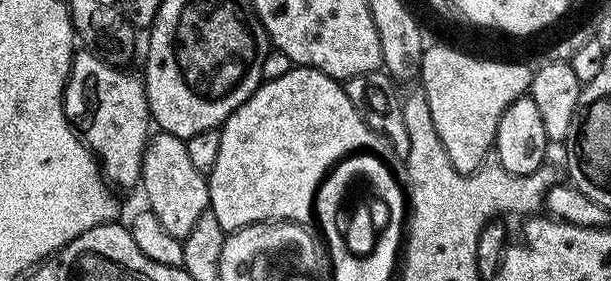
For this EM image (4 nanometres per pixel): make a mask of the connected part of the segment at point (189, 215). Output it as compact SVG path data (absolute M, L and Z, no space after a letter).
M157 132L144 149L140 164L139 184L144 185L148 196L147 208L170 235L185 239L194 229L198 217L210 209L208 204L208 179L190 163L187 144L172 133Z

